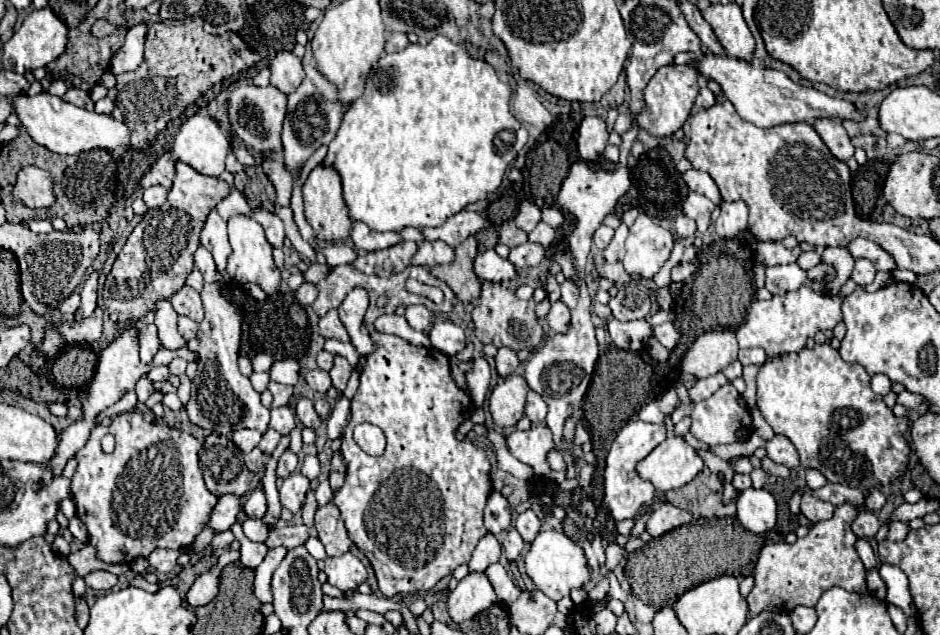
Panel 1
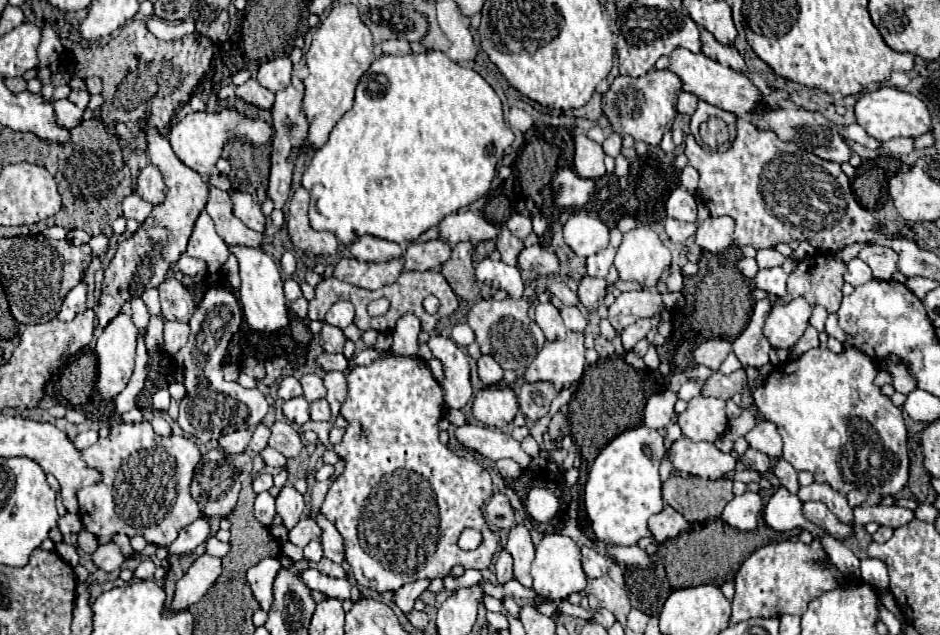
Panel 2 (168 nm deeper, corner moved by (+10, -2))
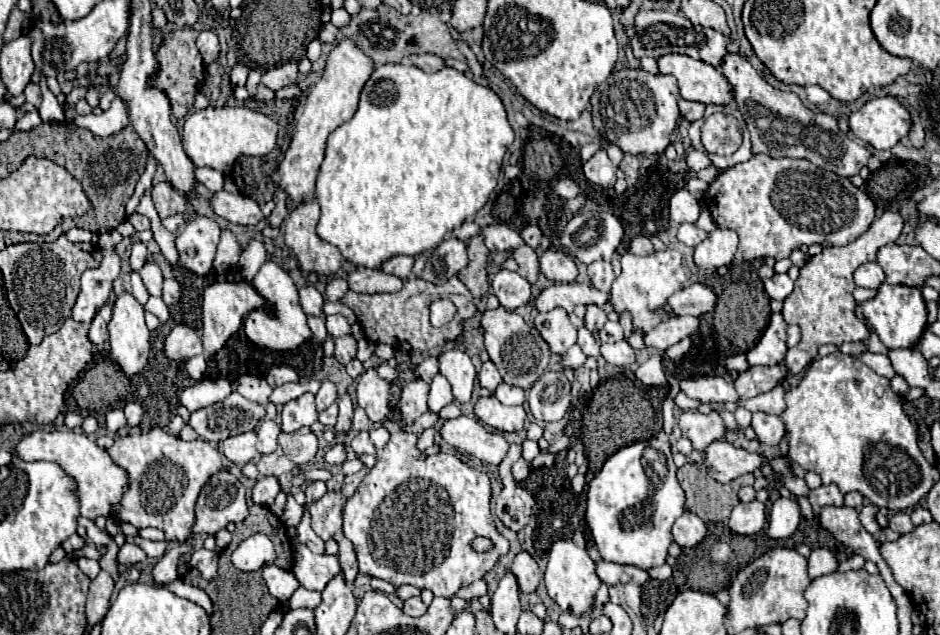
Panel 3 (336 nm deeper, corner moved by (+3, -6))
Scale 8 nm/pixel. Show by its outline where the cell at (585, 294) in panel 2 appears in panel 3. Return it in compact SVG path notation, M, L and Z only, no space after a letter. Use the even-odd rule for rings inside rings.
M588 305L584 323L586 323L586 327L588 327L592 333L600 331L606 321L608 321L608 317L606 317L606 313L604 313L604 309L602 309L600 305Z

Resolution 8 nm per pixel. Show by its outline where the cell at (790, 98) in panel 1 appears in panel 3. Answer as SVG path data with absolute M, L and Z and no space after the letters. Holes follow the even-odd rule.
M672 53L660 57L658 67L660 73L668 73L678 79L682 99L698 101L704 105L728 105L734 101L728 79L716 67L710 67L700 59Z

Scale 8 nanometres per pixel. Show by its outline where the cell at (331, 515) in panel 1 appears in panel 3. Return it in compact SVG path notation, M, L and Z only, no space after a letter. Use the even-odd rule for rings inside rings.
M338 537L338 547L340 547L338 559L340 559L340 567L342 567L342 573L344 573L344 579L346 581L354 581L354 577L358 575L354 547L352 547L350 539L346 539L346 537Z

